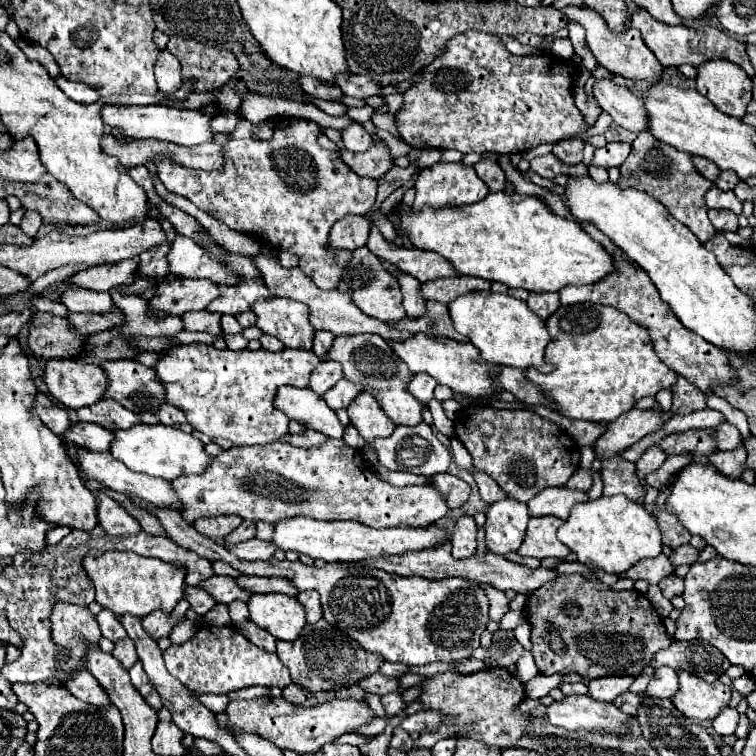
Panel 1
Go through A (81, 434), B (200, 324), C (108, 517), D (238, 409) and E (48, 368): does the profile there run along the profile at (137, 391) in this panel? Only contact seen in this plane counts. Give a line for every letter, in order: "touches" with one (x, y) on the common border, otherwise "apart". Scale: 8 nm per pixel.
A: apart
B: apart
C: apart
D: touches (160, 382)
E: touches (106, 380)

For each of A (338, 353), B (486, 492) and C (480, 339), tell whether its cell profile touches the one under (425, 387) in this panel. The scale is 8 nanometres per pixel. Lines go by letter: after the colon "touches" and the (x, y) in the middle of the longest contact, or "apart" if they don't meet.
A: touches (411, 393)
B: apart
C: apart

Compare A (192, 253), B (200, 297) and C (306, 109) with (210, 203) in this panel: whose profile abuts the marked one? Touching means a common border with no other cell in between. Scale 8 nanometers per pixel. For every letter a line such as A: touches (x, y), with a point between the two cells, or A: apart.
A: apart
B: apart
C: touches (309, 119)

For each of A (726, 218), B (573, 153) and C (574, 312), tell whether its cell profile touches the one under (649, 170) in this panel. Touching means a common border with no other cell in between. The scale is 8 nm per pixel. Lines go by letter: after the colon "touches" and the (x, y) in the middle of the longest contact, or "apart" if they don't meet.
A: touches (711, 221)
B: apart
C: apart

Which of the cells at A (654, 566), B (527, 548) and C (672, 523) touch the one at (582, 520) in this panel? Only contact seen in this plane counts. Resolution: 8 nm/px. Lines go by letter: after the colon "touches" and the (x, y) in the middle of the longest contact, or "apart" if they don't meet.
A: touches (642, 559)
B: touches (560, 539)
C: touches (658, 528)

